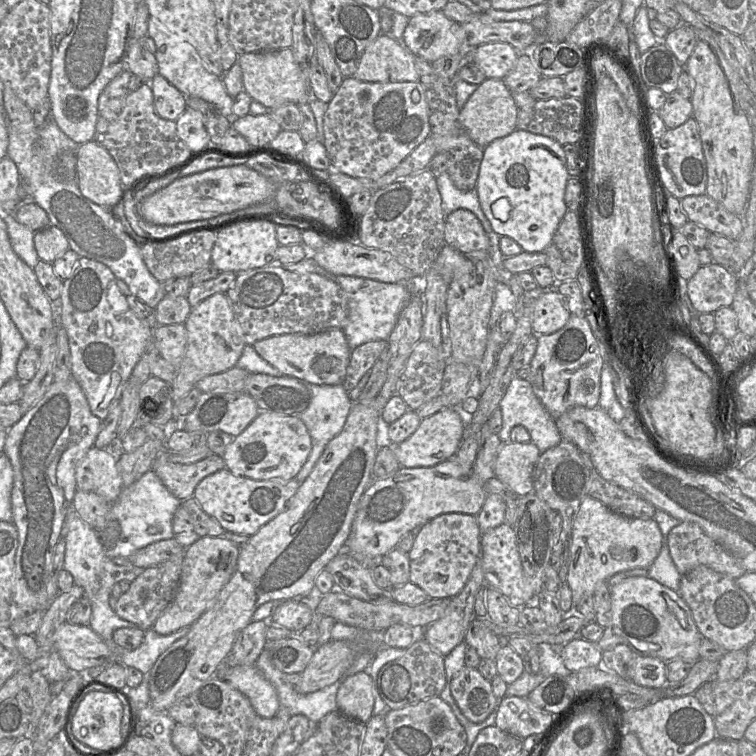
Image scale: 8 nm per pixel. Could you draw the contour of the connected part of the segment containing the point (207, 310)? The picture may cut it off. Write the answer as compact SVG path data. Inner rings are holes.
M215 293L193 307L184 325L187 330L186 351L172 383L175 416L178 401L199 380L235 367L246 346L242 329L226 293Z

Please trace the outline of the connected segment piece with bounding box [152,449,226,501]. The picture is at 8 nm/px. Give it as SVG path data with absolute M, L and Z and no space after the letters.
M166 450L157 455L152 470L180 501L192 497L196 486L206 476L226 467L224 459L214 453L195 463L173 463L167 460Z

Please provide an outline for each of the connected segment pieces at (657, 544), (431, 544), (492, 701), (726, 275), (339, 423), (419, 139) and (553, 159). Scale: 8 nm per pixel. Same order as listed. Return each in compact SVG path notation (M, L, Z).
M590 496L582 500L572 527L567 581L573 605L583 596L594 594L597 586L614 574L646 568L654 562L662 547L662 533L654 518L628 518L617 514Z
M444 513L423 525L408 553L410 582L423 589L429 598L452 598L464 588L480 558L481 531L477 517L464 513Z
M464 666L450 683L451 694L462 714L472 723L485 721L497 709L499 699L494 695L491 681L485 679L477 668Z
M722 265L700 266L687 281L687 293L694 309L699 314L714 314L721 307L731 307L738 280L738 275Z
M312 384L309 386L312 395L309 406L302 413L294 414L299 416L306 425L312 441L312 449L308 456L308 459L296 476L297 481L301 484L311 473L313 467L320 458L329 441L332 440L336 435L338 435L343 429L353 404L349 397L349 393L344 389L342 384Z
M344 78L327 105L323 128L323 145L336 171L356 178L378 179L429 137L425 90L420 82L381 83Z
M516 129L484 148L476 191L494 232L512 238L523 251L542 252L568 210L564 200L568 179L563 145L550 137Z

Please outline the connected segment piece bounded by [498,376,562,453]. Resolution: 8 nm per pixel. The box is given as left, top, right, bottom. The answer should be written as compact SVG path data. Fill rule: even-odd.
M514 376L499 403L499 408L503 423L498 436L503 443L510 441L510 432L517 425L528 430L531 441L540 453L561 442L562 436L555 419L534 394L529 381Z

